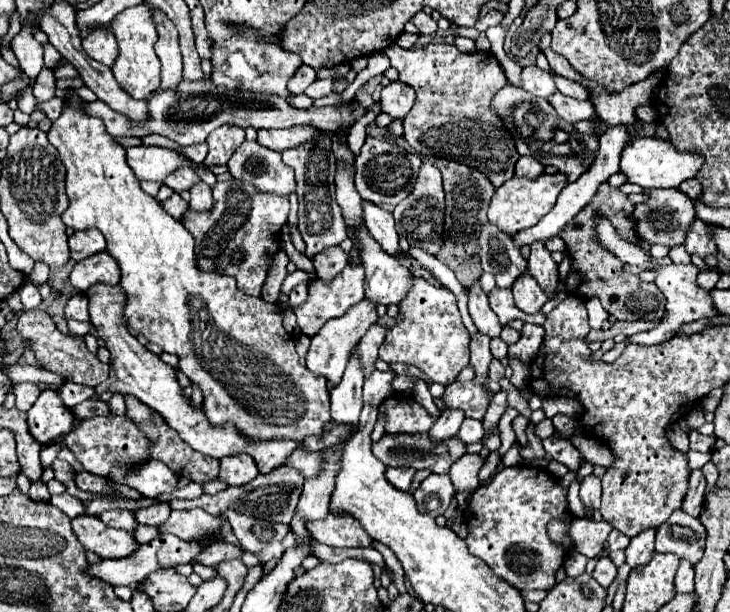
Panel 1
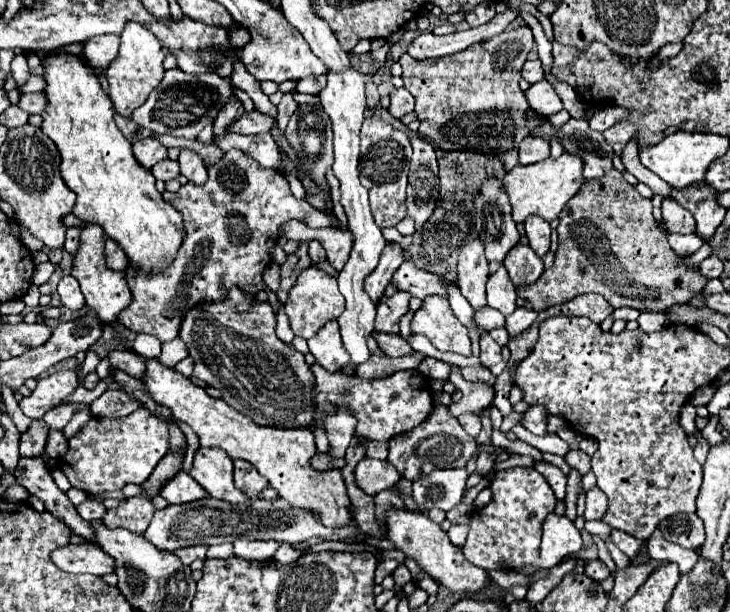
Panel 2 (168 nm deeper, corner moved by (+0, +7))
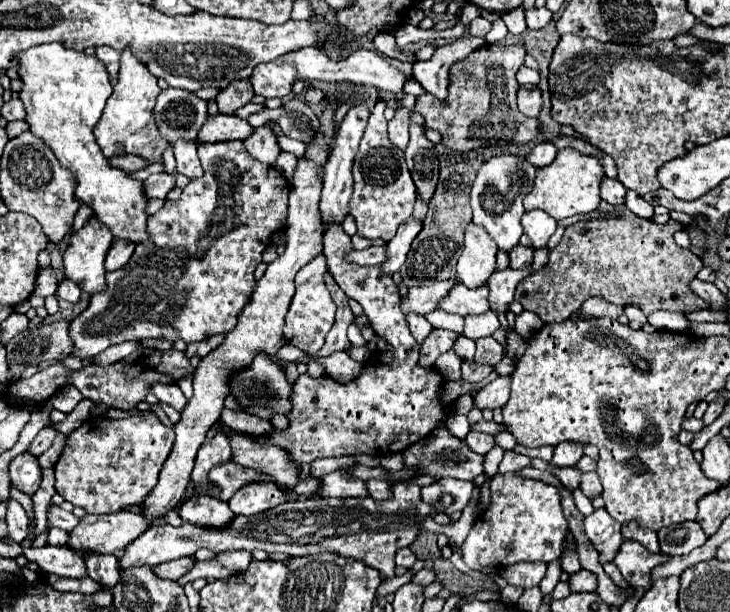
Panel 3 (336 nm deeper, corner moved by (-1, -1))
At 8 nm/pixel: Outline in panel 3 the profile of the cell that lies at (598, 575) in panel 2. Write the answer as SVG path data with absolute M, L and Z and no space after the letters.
M580 570L570 576L572 592L596 592L596 588L598 588L598 578L588 570Z

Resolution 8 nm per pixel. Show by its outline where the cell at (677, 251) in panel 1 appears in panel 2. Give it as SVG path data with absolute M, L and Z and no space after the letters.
M667 198L663 204L661 204L661 212L663 212L663 218L665 218L665 224L671 232L689 232L689 226L695 226L696 222L690 212L687 212L683 206L679 206L675 200Z

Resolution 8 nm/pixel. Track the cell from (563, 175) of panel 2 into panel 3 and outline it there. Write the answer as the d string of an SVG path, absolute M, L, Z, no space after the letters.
M558 150L552 164L538 168L534 188L524 198L524 208L526 212L542 208L554 220L570 218L576 214L588 214L598 208L598 202L600 202L598 188L600 188L602 176L604 176L604 170L598 158L584 156L576 150Z

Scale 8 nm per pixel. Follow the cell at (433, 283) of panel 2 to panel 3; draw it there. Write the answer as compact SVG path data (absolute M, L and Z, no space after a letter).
M456 284L438 302L438 308L446 310L446 312L452 312L452 314L460 314L460 316L484 314L490 308L486 296L488 296L488 288L486 286L478 288L478 290L470 290L464 284Z

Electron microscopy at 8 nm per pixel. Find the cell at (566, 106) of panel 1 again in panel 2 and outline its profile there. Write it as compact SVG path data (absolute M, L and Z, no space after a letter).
M547 80L531 84L529 90L525 90L525 96L527 96L531 110L537 112L539 116L545 116L545 118L563 108L561 98L557 96L557 92L553 90L553 86Z

